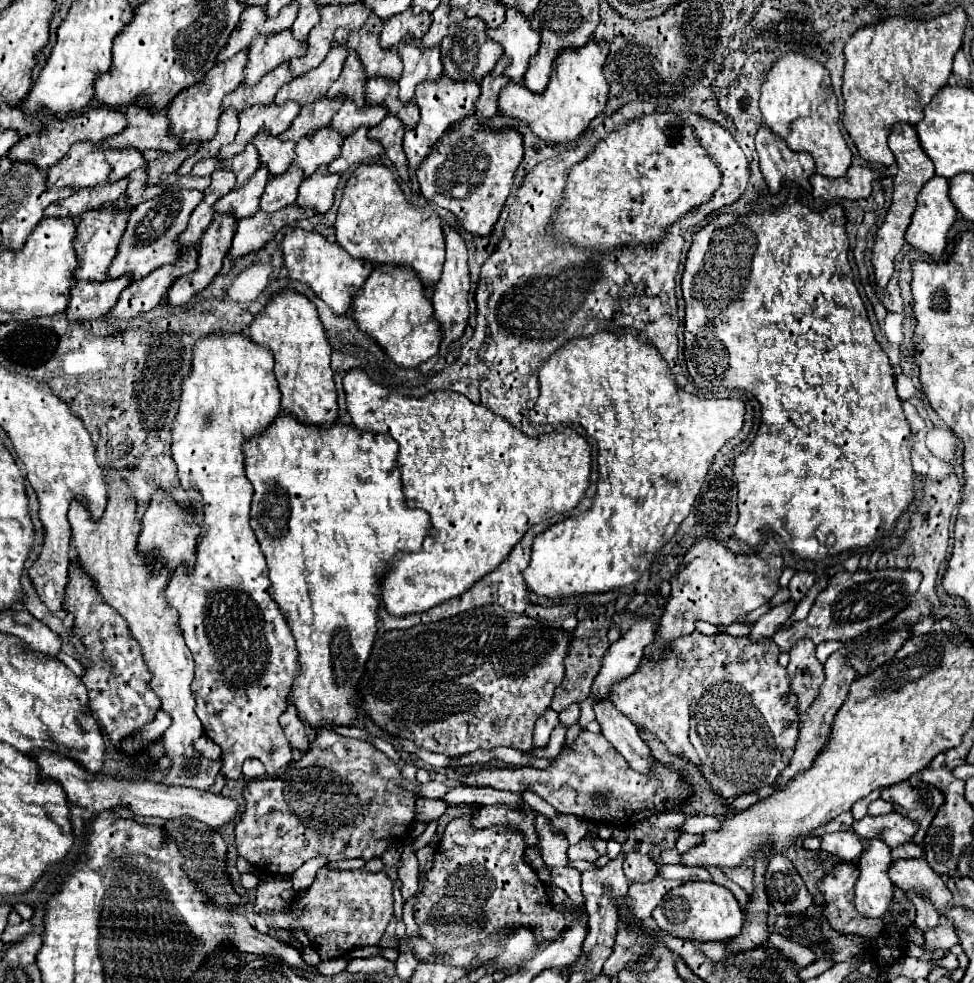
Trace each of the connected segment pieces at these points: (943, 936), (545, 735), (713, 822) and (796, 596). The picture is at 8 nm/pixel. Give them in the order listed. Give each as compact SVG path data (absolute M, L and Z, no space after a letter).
M942 918L940 926L934 930L928 930L924 934L924 954L918 958L920 962L930 962L934 950L950 950L954 944L958 944L958 936L954 932L954 926L948 918Z
M546 710L546 714L534 726L534 740L550 740L552 730L560 724L556 710Z
M694 816L684 822L682 830L692 832L692 834L704 834L706 830L716 830L718 826L720 826L720 820L714 816Z
M796 572L794 578L788 584L788 590L790 590L790 600L788 602L798 606L800 600L806 596L806 592L812 588L812 584L814 584L814 574L810 574L810 572Z

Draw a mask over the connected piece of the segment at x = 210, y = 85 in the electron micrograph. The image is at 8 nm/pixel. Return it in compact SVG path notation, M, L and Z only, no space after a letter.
M246 50L238 52L234 58L230 58L228 62L220 62L216 64L198 84L188 86L186 90L182 90L174 102L168 108L168 120L170 120L170 134L172 136L180 136L180 146L188 146L192 142L206 142L210 138L214 138L216 134L216 126L218 126L218 118L222 114L220 104L222 98L236 90L242 84L242 70L246 64Z

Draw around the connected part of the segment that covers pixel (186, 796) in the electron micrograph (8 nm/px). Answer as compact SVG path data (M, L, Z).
M38 754L38 758L34 758L34 760L42 768L44 776L54 776L62 784L62 788L72 804L88 808L88 812L102 812L102 810L110 810L118 804L124 804L140 816L180 818L180 816L188 814L200 822L206 822L212 828L222 828L222 826L230 824L238 814L238 802L234 798L228 798L222 794L202 792L202 790L184 788L184 786L172 788L172 786L162 786L160 782L152 782L152 780L114 780L104 774L90 776L86 770L82 770L82 766L78 766L76 762L70 762L68 758L60 758L58 754Z

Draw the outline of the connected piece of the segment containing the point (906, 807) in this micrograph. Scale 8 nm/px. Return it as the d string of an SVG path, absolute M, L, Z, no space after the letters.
M912 776L906 782L900 782L898 786L890 786L890 790L884 790L882 798L894 800L896 812L918 822L918 832L914 834L912 842L924 846L926 830L930 828L932 818L944 802L942 792L936 786L922 782L918 776Z

